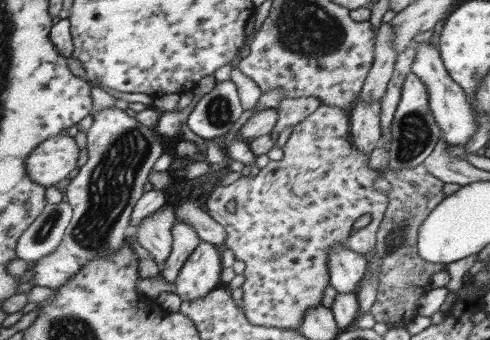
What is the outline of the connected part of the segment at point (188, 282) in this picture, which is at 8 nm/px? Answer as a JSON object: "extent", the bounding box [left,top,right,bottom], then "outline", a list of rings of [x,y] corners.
{"extent":[174,241,222,302],"outline":[[[200,241],[177,276],[174,283],[176,294],[185,302],[207,295],[212,289],[222,285],[221,271],[221,252],[215,246]]]}

